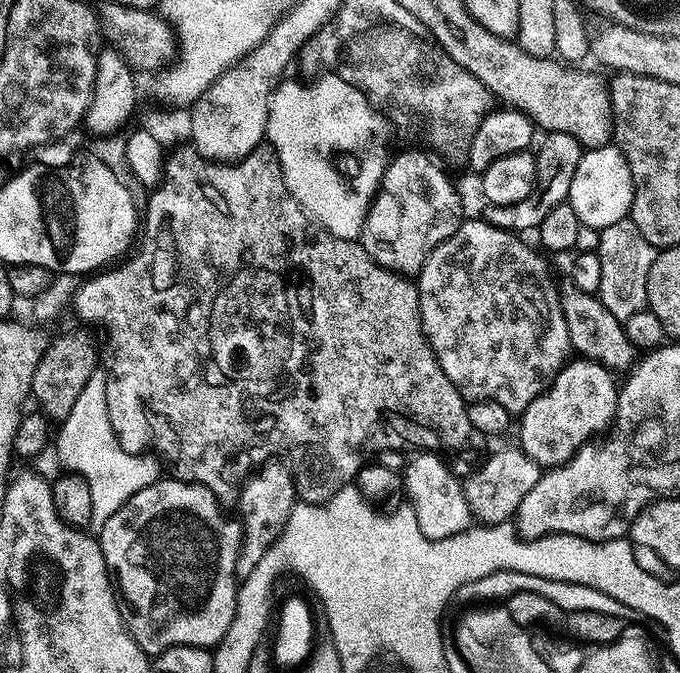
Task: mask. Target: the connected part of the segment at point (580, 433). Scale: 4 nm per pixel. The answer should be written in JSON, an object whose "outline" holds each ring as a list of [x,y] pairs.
{"outline":[[[576,358],[565,364],[564,369],[552,379],[552,385],[543,389],[540,396],[534,398],[534,402],[530,402],[530,406],[519,417],[520,441],[518,444],[522,451],[534,463],[539,464],[541,469],[559,468],[561,464],[572,459],[576,451],[584,444],[589,443],[601,434],[607,433],[610,425],[616,419],[618,384],[617,381],[612,380],[615,380],[613,373],[601,364],[594,363],[593,360]]]}

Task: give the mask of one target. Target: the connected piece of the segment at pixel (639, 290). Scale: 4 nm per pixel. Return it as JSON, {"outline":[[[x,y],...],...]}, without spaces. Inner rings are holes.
{"outline":[[[631,218],[616,222],[599,231],[596,253],[602,263],[601,285],[596,295],[611,312],[627,314],[641,311],[646,305],[646,278],[656,261],[657,249],[646,242]]]}

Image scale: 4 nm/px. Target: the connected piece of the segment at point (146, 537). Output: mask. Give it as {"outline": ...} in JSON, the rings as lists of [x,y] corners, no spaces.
{"outline":[[[161,478],[138,490],[102,525],[98,532],[104,561],[109,569],[128,568],[132,584],[140,588],[141,596],[132,600],[132,613],[127,613],[127,631],[146,654],[159,654],[179,644],[195,648],[215,649],[234,622],[238,577],[236,559],[240,553],[242,528],[235,519],[227,520],[220,513],[217,493],[186,480]]]}

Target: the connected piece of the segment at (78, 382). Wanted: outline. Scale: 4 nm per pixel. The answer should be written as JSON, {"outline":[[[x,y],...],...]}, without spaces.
{"outline":[[[68,332],[45,347],[42,358],[38,362],[38,370],[34,370],[34,382],[30,393],[31,399],[37,400],[39,411],[52,422],[63,422],[74,410],[74,401],[82,394],[82,386],[90,382],[90,374],[98,371],[96,364],[96,344],[88,332]]]}

